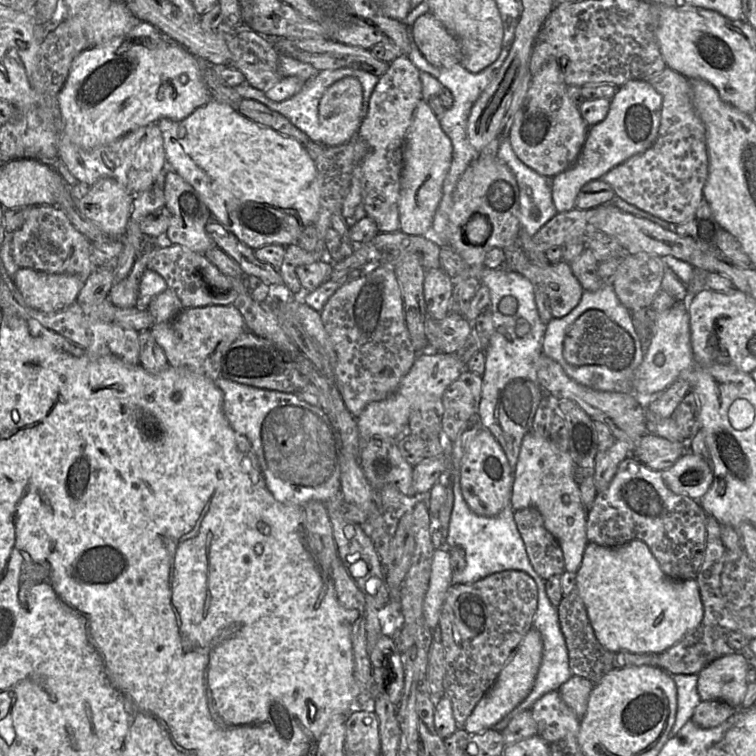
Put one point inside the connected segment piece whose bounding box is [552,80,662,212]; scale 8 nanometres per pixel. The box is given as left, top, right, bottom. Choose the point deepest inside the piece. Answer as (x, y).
(631, 126)

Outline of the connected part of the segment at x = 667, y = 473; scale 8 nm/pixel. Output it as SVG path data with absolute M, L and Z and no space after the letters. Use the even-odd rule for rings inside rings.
M691 451L684 453L670 468L661 471L661 474L672 492L696 501L708 491L713 482L710 462Z

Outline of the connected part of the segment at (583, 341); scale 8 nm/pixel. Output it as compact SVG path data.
M589 309L581 314L569 327L563 343L563 357L571 365L601 365L613 370L628 367L635 355L631 338L604 312Z

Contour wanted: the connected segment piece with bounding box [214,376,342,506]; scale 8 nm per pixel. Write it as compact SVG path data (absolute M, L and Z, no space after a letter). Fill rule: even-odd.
M219 376L215 381L223 394L223 411L231 428L245 437L256 455L265 483L273 497L283 503L305 506L309 501L326 503L341 491L341 439L330 417L295 393L256 388Z

